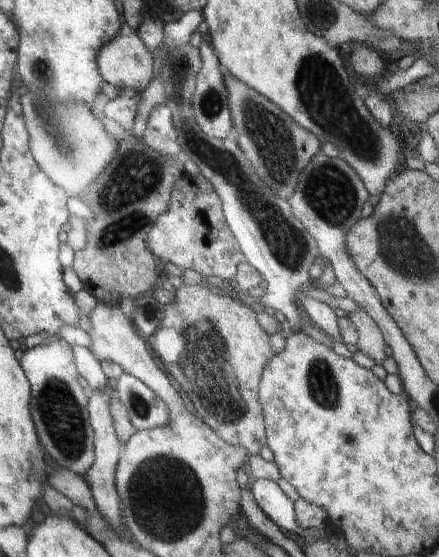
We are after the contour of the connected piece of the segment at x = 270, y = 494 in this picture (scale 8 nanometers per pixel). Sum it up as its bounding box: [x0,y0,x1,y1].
[251,478,296,535]

